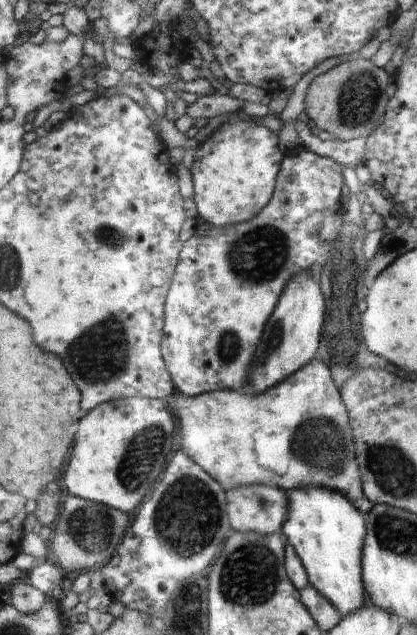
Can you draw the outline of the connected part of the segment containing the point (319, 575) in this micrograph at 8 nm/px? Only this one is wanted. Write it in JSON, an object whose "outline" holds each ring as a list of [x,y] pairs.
{"outline":[[[302,485],[287,491],[290,516],[282,536],[294,549],[306,571],[309,586],[324,595],[342,617],[362,609],[364,602],[363,548],[367,536],[362,513],[346,494],[336,489]]]}

